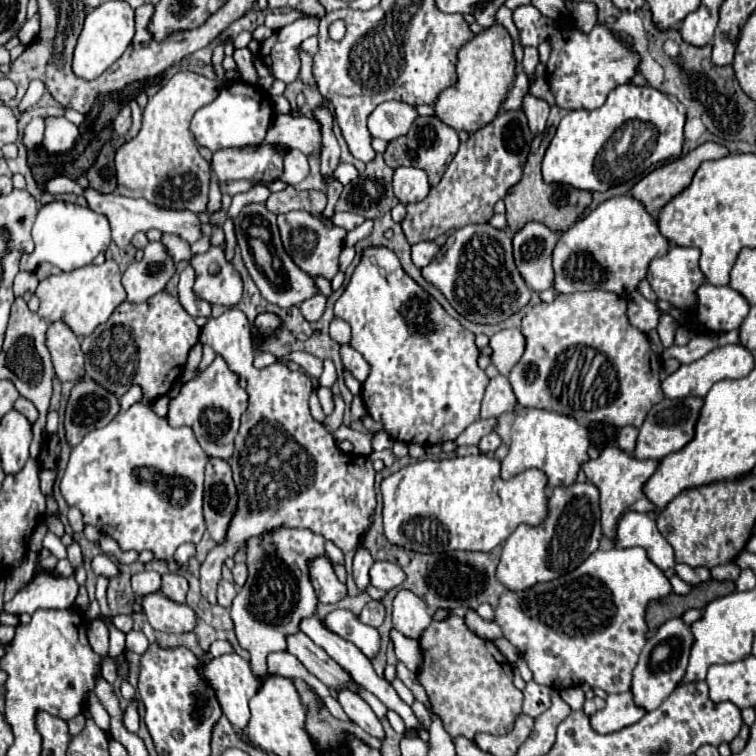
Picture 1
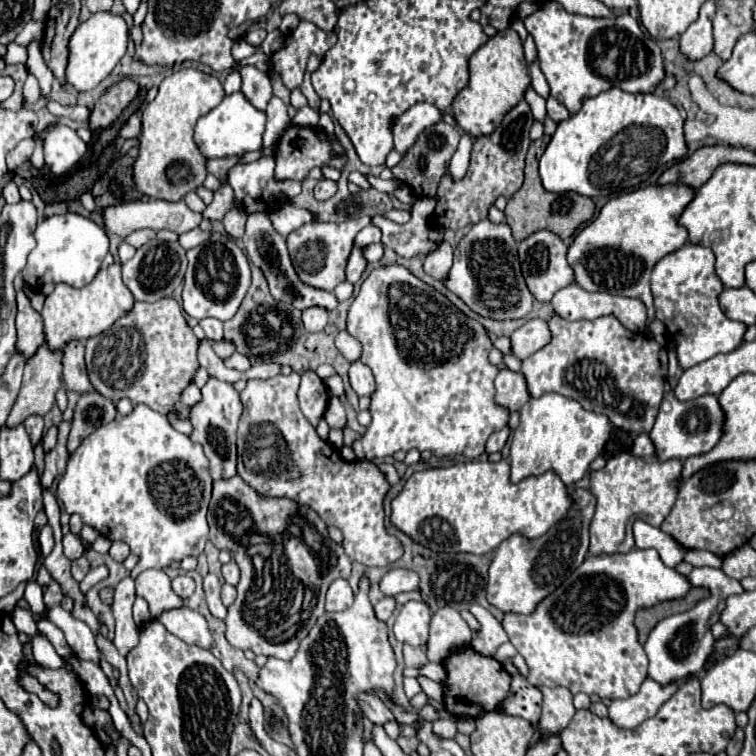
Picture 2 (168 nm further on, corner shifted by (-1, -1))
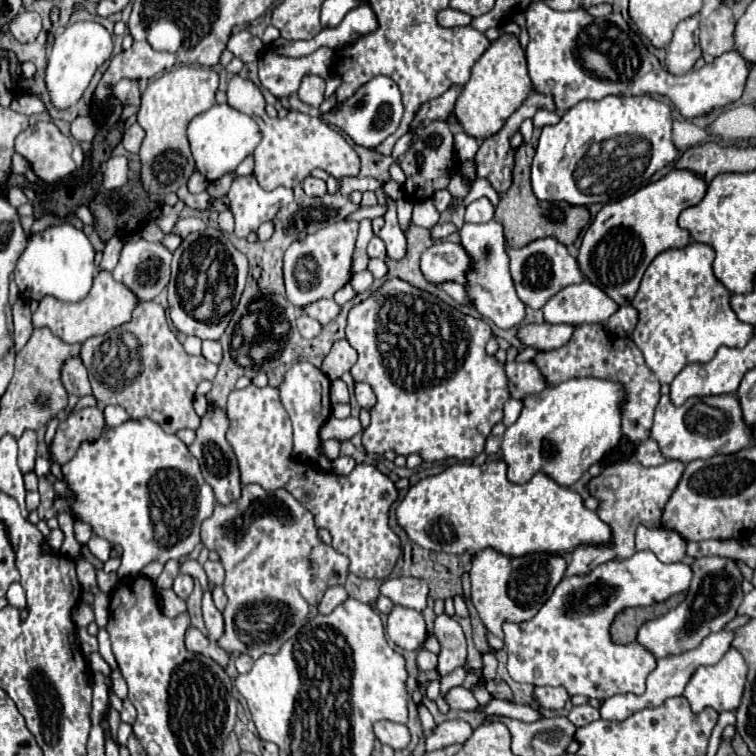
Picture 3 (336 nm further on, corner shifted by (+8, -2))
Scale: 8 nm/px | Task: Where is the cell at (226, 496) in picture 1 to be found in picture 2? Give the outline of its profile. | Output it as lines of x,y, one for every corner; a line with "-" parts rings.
239,475
229,479
213,481
213,495
207,511
207,523
211,527
209,539
217,549
229,551
241,569
241,581
237,583
237,599
227,609
225,617
225,637
227,641
241,649
253,651
255,655
267,655
277,659
291,659
299,649
301,639
311,631
317,617
325,613
325,591
329,583
337,577
349,577
351,559
345,555
343,547
333,543
327,535
327,525
307,507
291,503
291,499
263,499
251,487
239,479

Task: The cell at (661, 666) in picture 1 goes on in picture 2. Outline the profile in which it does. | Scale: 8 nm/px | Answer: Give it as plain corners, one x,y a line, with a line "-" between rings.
697,567
689,573
687,577
691,583
707,583
707,589
711,591
711,597
699,601
691,611
679,613
679,615
671,615
665,617
663,621
659,621
651,635
645,641
645,653
649,657
649,677
653,681
657,681
659,685
669,685
675,683
687,675
699,673
705,665
707,655
713,651
713,635
709,625
719,621
719,611
723,611
725,601
729,595
735,593
743,593
743,587
737,579
727,577
721,569
711,569
711,567

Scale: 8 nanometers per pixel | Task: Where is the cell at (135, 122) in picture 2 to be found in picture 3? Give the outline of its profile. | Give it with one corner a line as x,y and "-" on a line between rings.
132,124
126,132
124,132
124,138
122,138
122,144
128,152
132,154
138,154
140,150
140,144
144,140
144,130
138,126
138,124

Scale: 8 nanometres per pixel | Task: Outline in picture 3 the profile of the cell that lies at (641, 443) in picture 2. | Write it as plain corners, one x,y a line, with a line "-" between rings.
652,438
644,440
642,444
638,444
638,448
636,448
636,460
640,464
644,464
644,466
660,466
660,464
666,462
666,458
662,456
662,452
658,448
658,442
652,440

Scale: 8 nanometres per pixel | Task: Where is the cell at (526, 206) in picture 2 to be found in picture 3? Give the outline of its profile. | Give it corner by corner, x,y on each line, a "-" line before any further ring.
522,144
514,154
514,172
512,172
512,186
500,198
496,206
494,220
504,226
504,236
510,248
524,248
532,240
552,236
558,242
570,246
578,238
578,234
588,226
590,212
584,206
570,206
566,202
540,202
532,188
530,188
530,164
534,158
532,144

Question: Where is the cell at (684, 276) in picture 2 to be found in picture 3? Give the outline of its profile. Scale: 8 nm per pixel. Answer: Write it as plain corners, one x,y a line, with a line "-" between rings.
690,242
686,248
664,250
652,260
648,270
644,272
640,288
632,300
632,306
638,310
638,324
634,328
632,340
642,350
646,366
656,374
660,384
670,384
676,378
676,374
688,364
710,362
720,346
744,348
754,336
754,326
740,322
734,314
730,306
732,292
714,276
712,262
714,250
708,244

